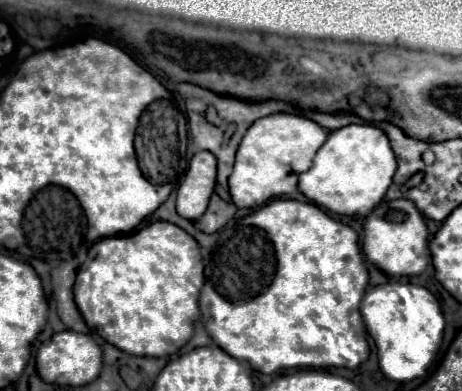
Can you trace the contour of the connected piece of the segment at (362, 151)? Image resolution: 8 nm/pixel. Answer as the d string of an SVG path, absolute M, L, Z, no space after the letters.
M348 125L330 131L312 167L300 175L298 189L316 205L338 215L366 217L386 195L396 171L396 157L388 137L374 125Z

